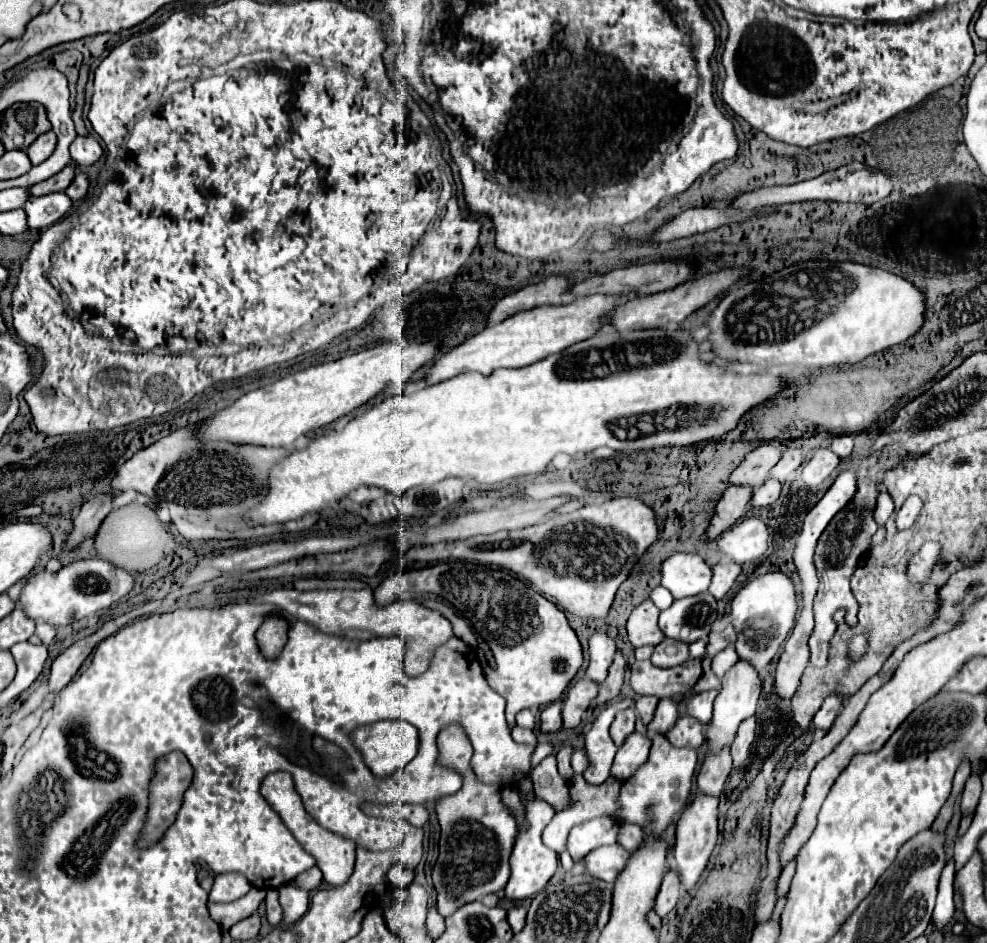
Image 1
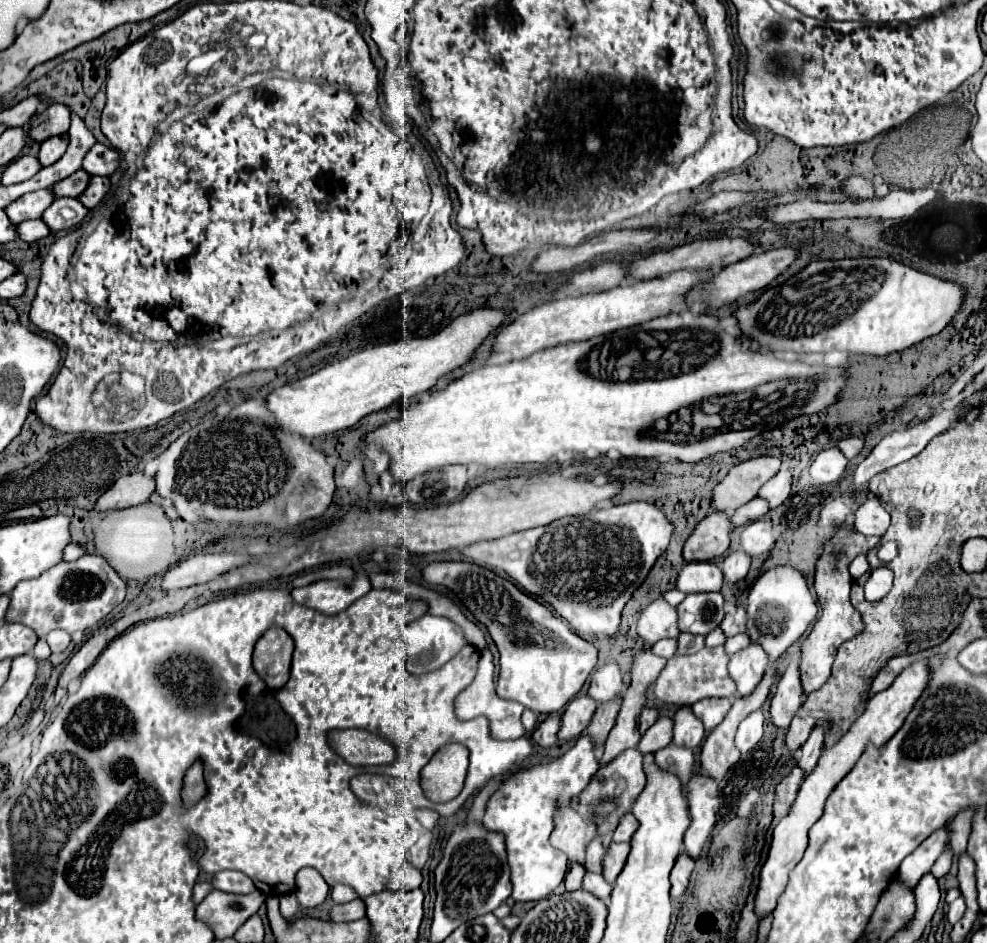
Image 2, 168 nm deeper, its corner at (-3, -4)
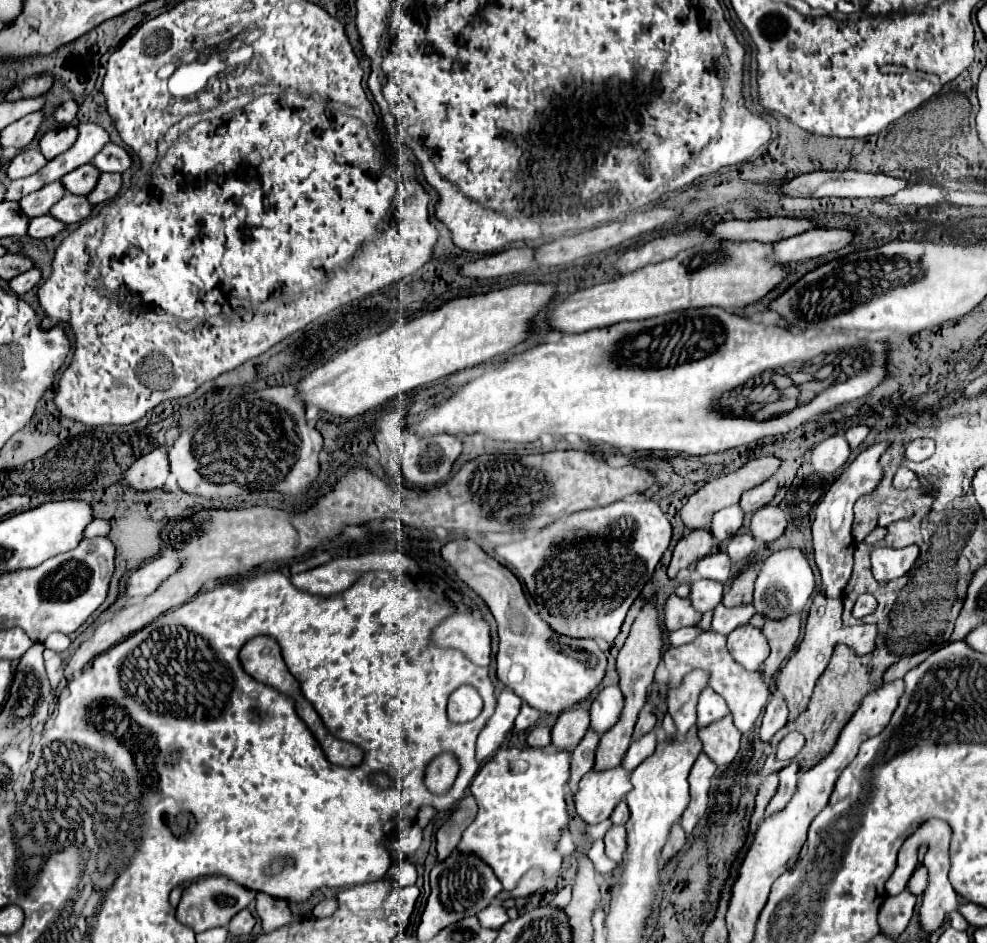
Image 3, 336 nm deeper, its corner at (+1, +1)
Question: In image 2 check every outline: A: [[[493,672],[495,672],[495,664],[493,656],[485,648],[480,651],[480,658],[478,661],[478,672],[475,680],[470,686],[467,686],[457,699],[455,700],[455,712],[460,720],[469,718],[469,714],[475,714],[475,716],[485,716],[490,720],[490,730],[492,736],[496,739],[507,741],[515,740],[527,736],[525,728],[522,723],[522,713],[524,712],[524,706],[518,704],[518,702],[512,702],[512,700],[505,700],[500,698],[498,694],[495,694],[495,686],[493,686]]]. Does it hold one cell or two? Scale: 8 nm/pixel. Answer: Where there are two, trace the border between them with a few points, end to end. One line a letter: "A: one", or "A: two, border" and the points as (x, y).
A: one

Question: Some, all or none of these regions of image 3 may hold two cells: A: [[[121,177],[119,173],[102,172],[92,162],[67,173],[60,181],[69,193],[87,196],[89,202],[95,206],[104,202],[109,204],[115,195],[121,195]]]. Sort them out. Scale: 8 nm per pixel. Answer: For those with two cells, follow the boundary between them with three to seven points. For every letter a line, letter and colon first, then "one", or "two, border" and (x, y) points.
A: two, border (102, 172), (94, 189), (85, 195)

